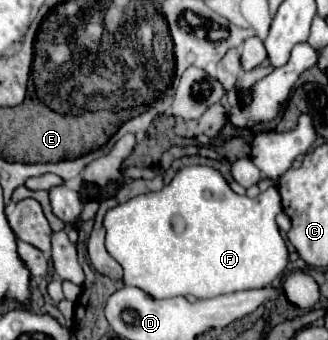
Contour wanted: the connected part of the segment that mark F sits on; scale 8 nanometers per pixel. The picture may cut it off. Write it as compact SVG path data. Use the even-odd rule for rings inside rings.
M188 165L182 167L168 185L164 185L160 191L148 191L144 195L136 195L132 199L128 199L128 203L120 203L112 209L108 209L108 213L104 215L104 229L106 229L106 251L122 265L124 269L124 283L126 285L134 285L142 291L146 291L148 295L152 295L154 299L168 299L168 297L186 297L186 295L194 295L196 299L210 299L210 297L218 297L218 295L230 295L236 291L248 291L248 289L260 289L270 285L276 277L280 277L288 265L288 249L286 243L276 227L276 215L282 211L280 199L278 199L278 186L272 185L268 187L264 193L260 193L258 197L250 199L246 195L236 195L230 185L224 181L222 173L216 171L214 167L208 165Z

